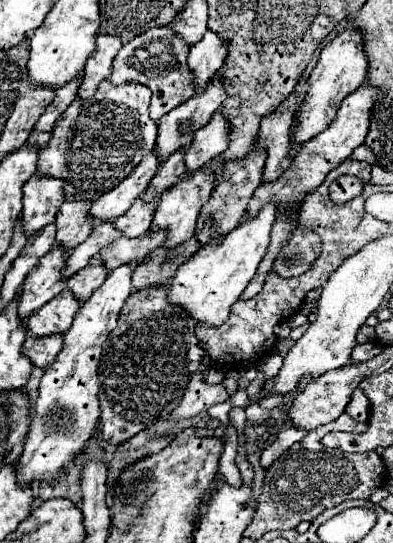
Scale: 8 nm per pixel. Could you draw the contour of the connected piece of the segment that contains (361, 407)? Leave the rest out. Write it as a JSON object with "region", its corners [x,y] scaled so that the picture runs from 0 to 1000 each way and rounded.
{"region":[[[906,715],[896,722],[896,733],[880,748],[880,759],[906,773],[906,777],[931,777],[936,773],[936,733],[926,729],[926,722],[916,715]]]}

